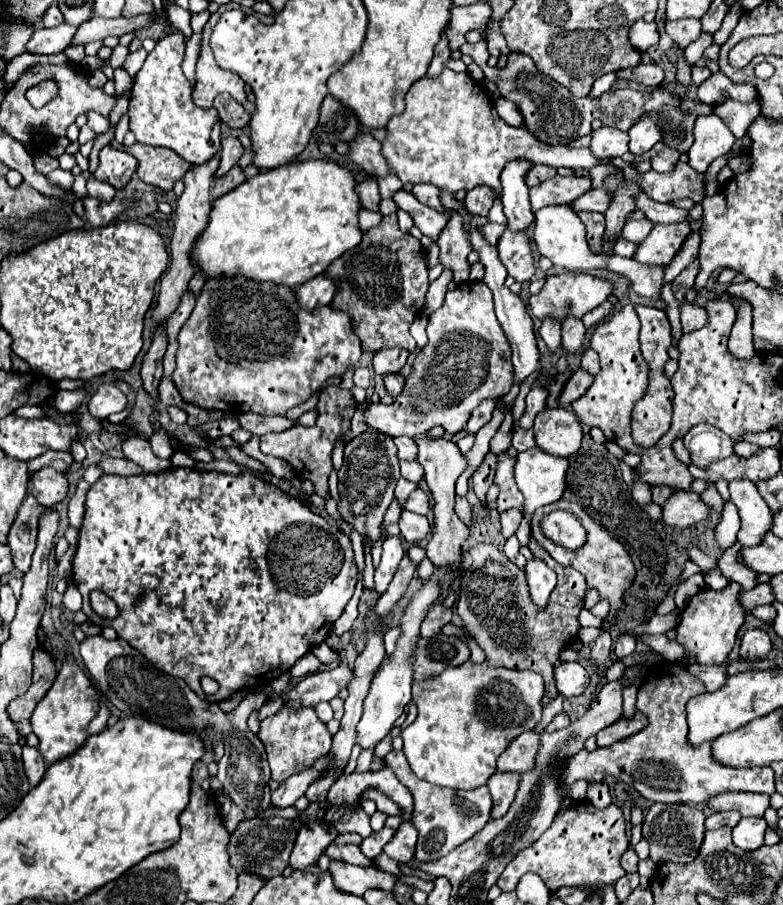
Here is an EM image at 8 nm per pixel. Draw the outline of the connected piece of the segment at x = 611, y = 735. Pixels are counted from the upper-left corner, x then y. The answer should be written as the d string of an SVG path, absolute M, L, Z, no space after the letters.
M637 712L633 720L621 718L621 720L617 720L615 724L603 728L603 730L597 734L597 746L601 746L601 748L603 748L603 746L611 746L611 744L615 744L615 742L619 742L619 740L625 740L627 736L631 736L631 734L643 730L645 726L647 726L647 718L645 718L641 712Z

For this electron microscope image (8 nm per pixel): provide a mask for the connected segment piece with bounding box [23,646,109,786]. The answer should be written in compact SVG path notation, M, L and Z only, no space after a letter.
M70 646L65 647L65 653L67 657L63 666L61 666L61 670L59 670L59 674L57 674L57 678L55 678L55 684L43 696L43 700L37 704L37 708L35 708L35 712L31 716L33 734L39 738L39 750L31 748L27 744L23 746L25 774L27 774L31 786L37 786L41 782L41 778L43 778L43 774L47 770L47 762L55 764L55 762L71 756L71 752L81 748L81 744L91 734L99 734L107 726L107 718L109 718L107 704L99 698L95 686L85 676L85 672L77 666Z

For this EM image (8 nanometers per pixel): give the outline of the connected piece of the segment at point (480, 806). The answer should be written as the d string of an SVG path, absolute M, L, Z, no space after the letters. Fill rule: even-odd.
M391 750L385 756L385 766L389 766L395 776L399 778L399 782L409 788L409 792L415 798L415 810L413 810L413 824L419 830L419 840L417 840L417 852L415 858L419 862L431 862L437 860L445 854L449 854L453 848L457 848L459 844L463 844L465 840L469 840L475 832L479 832L487 822L489 822L489 814L491 814L491 794L485 786L475 788L475 790L453 790L453 788L441 788L441 786L433 786L425 780L415 778L415 774L411 772L403 752ZM459 806L477 806L477 814L469 814L463 812Z

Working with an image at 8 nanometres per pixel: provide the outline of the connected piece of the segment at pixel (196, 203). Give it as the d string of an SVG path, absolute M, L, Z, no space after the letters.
M219 154L213 156L211 160L207 160L207 164L189 168L187 174L183 176L185 190L177 198L175 232L173 232L173 238L171 238L171 262L169 262L169 268L165 270L165 274L161 278L161 284L159 284L159 300L157 300L157 308L153 310L155 324L165 324L167 322L167 318L179 306L179 298L187 290L187 284L189 284L189 280L195 274L195 266L193 266L193 260L191 260L191 250L193 250L197 238L205 232L205 228L209 224L209 212L211 212L211 180L213 180L213 174L215 174L217 166L219 166Z

